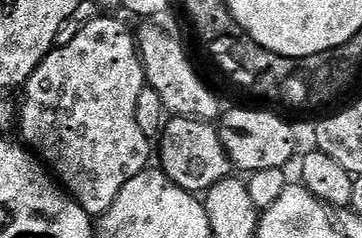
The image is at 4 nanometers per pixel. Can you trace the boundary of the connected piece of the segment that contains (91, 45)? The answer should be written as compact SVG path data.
M98 17L94 21L90 21L90 25L86 25L86 29L82 29L82 33L78 33L78 37L74 37L74 41L69 41L61 47L53 47L52 52L42 61L42 65L38 65L38 69L34 69L34 73L24 82L22 88L24 96L20 99L20 107L18 103L18 131L20 127L21 137L19 136L19 138L22 140L23 146L39 156L45 168L58 180L59 186L76 200L77 205L87 215L93 217L104 215L106 209L110 209L110 205L114 205L114 197L118 197L118 193L122 193L122 185L126 185L126 181L130 181L130 177L138 177L138 173L149 170L148 158L151 155L153 158L154 155L153 144L146 137L146 133L142 133L142 129L138 125L138 117L134 117L134 113L138 109L138 93L142 93L142 89L146 85L144 63L140 60L138 39L133 32L132 35L128 32L126 24L110 18L114 17Z

